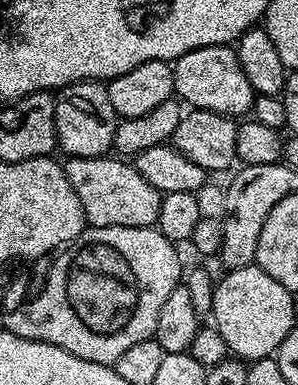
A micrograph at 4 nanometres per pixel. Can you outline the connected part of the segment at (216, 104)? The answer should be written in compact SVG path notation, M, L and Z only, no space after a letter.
M212 45L195 51L172 62L173 91L186 106L215 111L224 117L241 119L252 110L254 91L239 67L237 51L233 45Z

